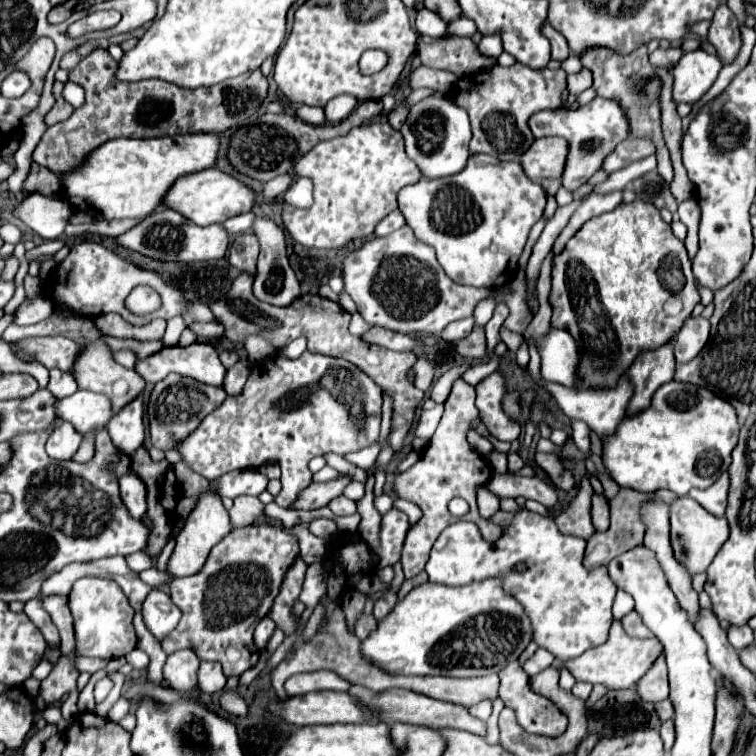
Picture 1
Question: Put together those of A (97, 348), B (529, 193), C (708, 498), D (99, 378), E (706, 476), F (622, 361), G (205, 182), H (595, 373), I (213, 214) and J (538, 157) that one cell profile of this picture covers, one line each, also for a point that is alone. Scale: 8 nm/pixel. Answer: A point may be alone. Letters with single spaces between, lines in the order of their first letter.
A D
B
C
E
F H
G I
J

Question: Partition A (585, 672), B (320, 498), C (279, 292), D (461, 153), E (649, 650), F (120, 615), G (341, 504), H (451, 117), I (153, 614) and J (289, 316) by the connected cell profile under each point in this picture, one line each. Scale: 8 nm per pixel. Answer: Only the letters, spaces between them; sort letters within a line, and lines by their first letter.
A E
B
C
D H
F
G
I
J

